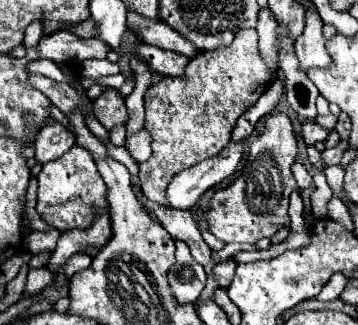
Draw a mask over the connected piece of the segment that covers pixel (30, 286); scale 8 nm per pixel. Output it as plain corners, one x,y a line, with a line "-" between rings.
46,267
38,269
30,269
27,275
25,290
22,298
28,298
42,290
47,285
50,285
55,280
55,274
51,273

